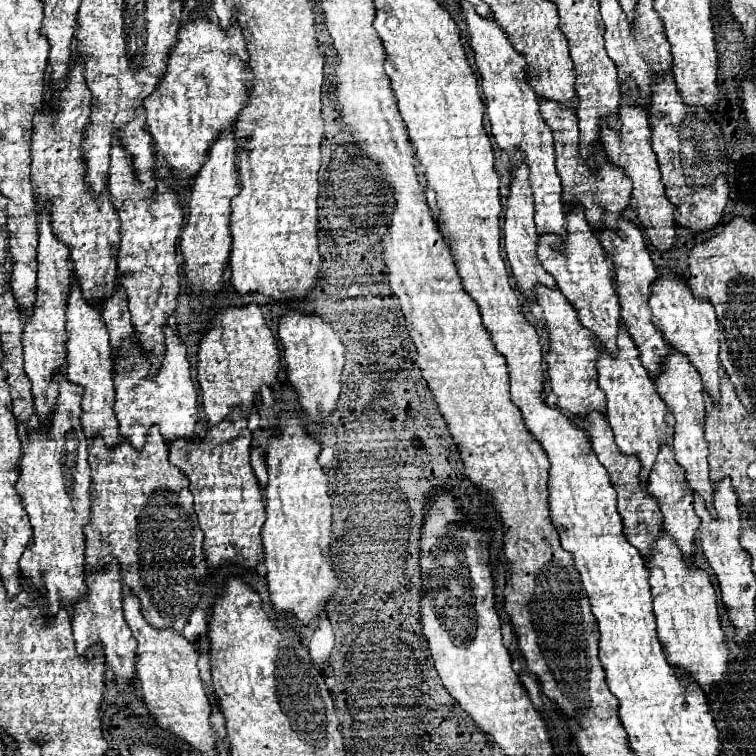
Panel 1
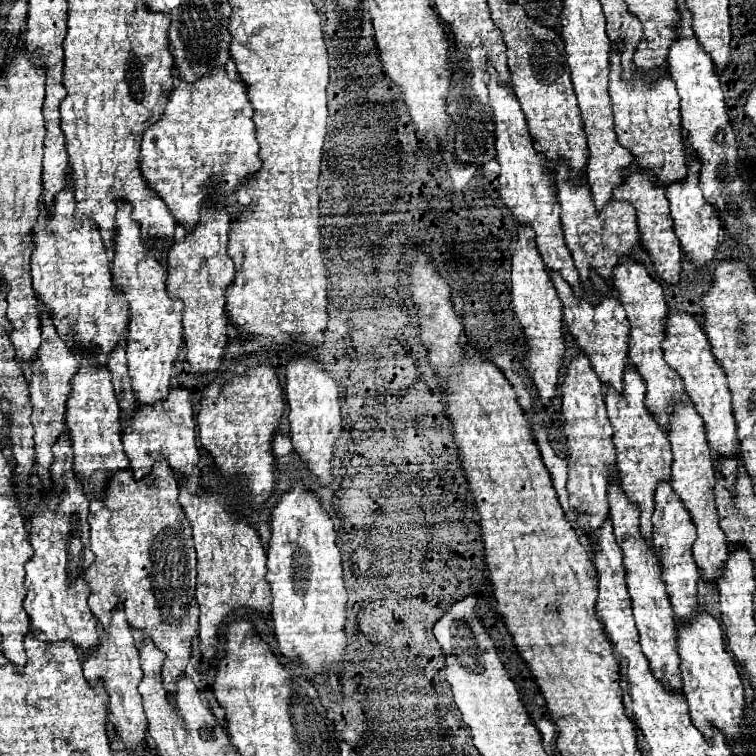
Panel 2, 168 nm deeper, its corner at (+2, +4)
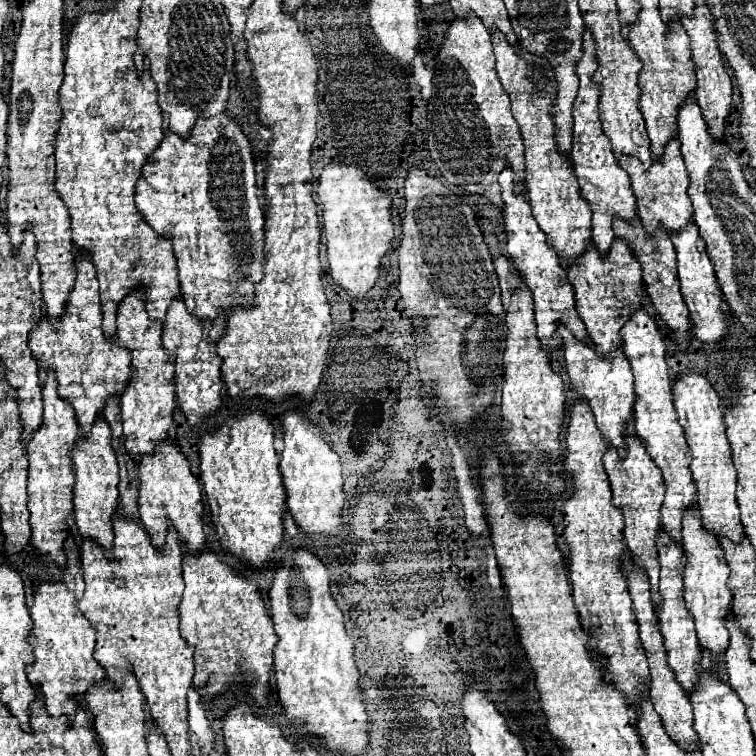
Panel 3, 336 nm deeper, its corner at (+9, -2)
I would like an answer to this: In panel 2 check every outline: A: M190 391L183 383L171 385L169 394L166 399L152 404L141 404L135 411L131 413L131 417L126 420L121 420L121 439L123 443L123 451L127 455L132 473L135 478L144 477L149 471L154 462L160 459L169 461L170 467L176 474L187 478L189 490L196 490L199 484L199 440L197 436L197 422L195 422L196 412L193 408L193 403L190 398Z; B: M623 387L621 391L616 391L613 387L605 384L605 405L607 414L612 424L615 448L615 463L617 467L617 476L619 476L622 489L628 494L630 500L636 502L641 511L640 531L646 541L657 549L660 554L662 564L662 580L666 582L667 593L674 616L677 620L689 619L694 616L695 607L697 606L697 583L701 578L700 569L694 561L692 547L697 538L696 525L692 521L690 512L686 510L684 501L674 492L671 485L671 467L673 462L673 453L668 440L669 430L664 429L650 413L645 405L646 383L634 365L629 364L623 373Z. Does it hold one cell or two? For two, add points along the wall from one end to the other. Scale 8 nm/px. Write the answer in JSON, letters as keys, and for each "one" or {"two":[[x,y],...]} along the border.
{"A":"one","B":{"two":[[670,480],[663,479],[653,493],[651,543]]}}

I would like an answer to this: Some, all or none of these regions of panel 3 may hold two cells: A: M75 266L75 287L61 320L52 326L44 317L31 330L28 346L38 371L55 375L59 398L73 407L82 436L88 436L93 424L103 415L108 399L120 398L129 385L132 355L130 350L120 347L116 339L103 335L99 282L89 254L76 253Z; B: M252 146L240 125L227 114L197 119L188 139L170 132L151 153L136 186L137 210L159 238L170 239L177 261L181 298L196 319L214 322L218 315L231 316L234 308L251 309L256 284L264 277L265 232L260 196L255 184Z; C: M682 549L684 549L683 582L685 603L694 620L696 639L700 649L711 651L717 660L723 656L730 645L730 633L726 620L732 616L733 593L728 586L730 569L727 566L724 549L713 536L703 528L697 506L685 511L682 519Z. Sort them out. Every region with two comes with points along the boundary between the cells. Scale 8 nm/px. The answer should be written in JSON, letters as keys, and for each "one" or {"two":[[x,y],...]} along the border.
{"A":"one","B":"one","C":"one"}

